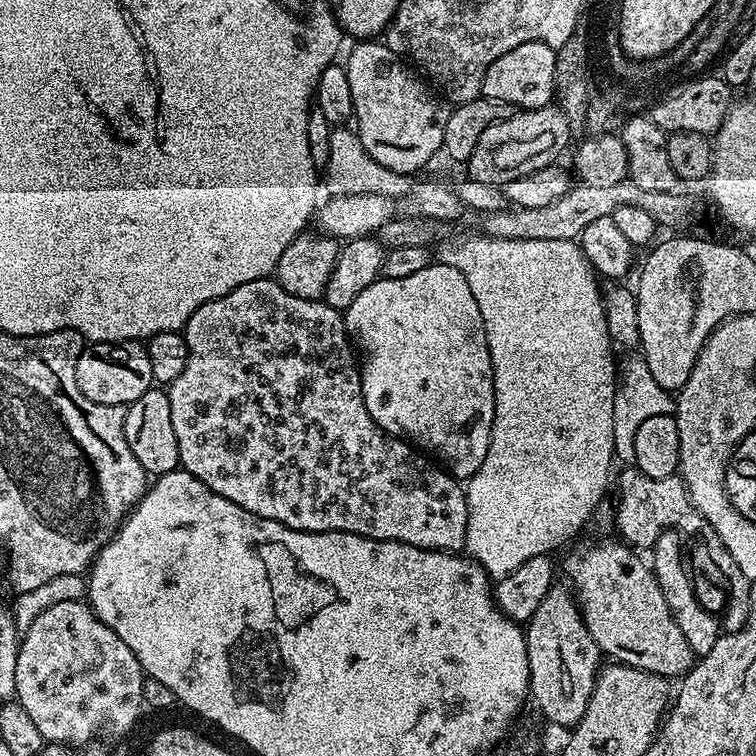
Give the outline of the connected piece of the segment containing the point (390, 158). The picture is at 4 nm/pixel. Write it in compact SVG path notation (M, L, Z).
M364 38L353 44L356 45L348 56L348 72L340 62L333 62L322 70L316 80L315 111L320 112L330 126L347 125L353 112L356 115L354 131L360 137L366 154L370 154L378 166L386 166L386 170L413 174L419 168L426 167L435 158L436 152L438 156L443 149L449 105L401 57L395 56L387 44L372 38Z

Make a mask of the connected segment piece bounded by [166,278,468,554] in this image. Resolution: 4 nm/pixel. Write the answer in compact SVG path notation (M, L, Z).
M265 278L246 282L238 286L238 290L230 290L230 294L198 306L198 310L190 314L182 331L188 347L186 370L182 370L182 374L178 374L178 378L167 385L166 391L170 398L170 422L174 422L174 438L178 438L180 468L183 471L210 486L214 494L222 494L222 498L230 498L230 502L250 510L250 514L270 518L299 532L353 532L375 540L406 542L410 546L434 548L437 552L453 554L464 548L468 497L461 481L417 451L408 441L382 431L378 422L370 418L370 410L366 410L366 402L362 398L358 360L348 331L344 328L341 309L331 308L323 299L294 298L294 294L286 294L286 290L282 290L275 279Z

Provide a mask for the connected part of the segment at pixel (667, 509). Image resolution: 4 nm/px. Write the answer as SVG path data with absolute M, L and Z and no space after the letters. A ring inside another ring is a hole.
M632 466L625 467L623 471L620 476L620 501L615 501L614 504L614 528L615 531L620 531L619 539L635 549L650 550L661 532L668 529L679 530L683 535L707 534L706 574L712 583L728 589L728 604L724 616L722 614L723 627L727 632L740 630L748 617L751 581L742 574L742 570L738 568L722 540L716 533L711 532L711 525L693 508L688 497L688 488L683 480L679 475L670 478L646 478Z

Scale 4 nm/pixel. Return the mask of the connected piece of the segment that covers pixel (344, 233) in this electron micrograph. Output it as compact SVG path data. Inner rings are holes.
M416 181L409 187L407 194L396 201L391 196L376 194L358 194L332 196L317 209L317 227L325 234L336 240L356 239L360 236L369 236L377 233L382 225L395 219L397 214L423 218L439 222L460 220L464 215L469 215L470 209L458 198L458 194L451 187L444 184ZM398 206L400 210L398 210ZM398 210L398 211L397 211Z

